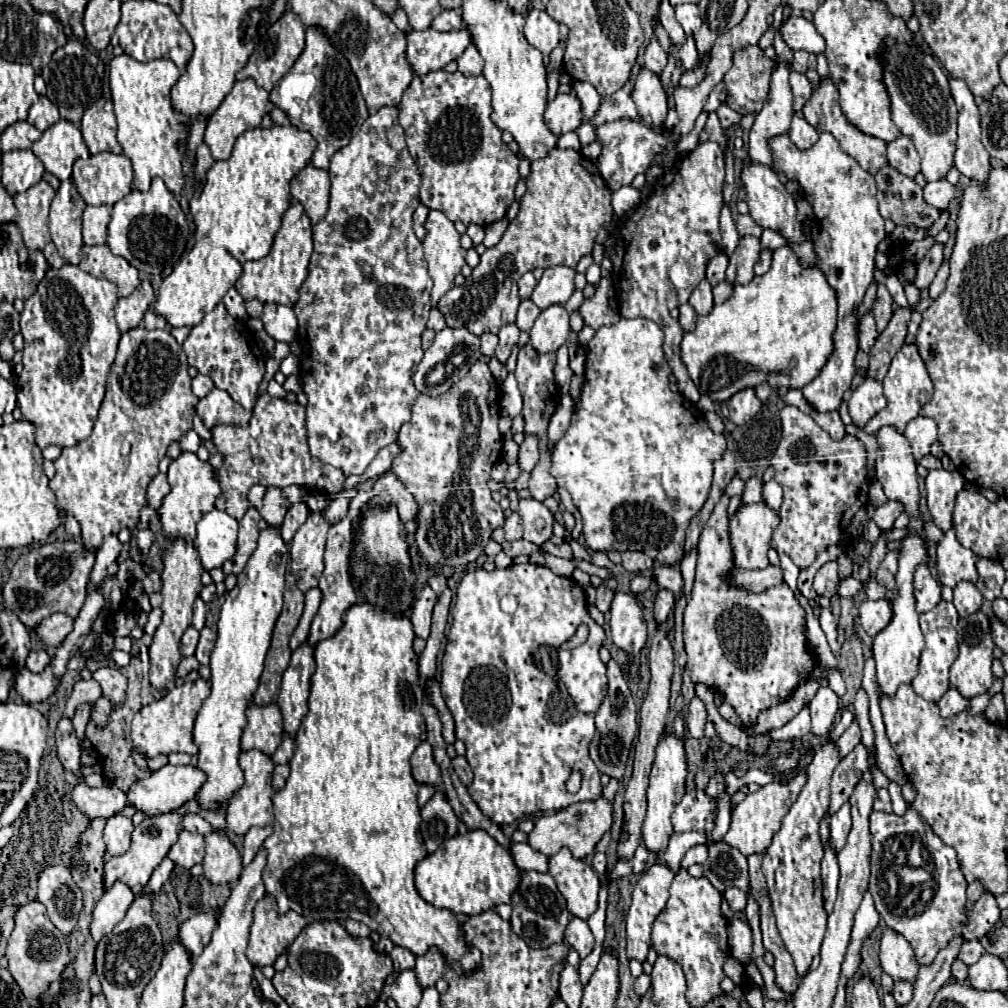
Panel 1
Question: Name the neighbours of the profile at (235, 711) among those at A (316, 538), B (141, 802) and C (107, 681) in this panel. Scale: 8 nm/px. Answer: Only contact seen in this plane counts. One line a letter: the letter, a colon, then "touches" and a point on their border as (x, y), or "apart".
A: touches (289, 555)
B: touches (205, 779)
C: apart

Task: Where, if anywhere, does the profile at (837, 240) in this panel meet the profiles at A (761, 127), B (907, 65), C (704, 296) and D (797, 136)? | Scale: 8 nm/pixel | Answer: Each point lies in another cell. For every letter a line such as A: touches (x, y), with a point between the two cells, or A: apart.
A: touches (771, 149)
B: apart
C: apart
D: touches (799, 147)

